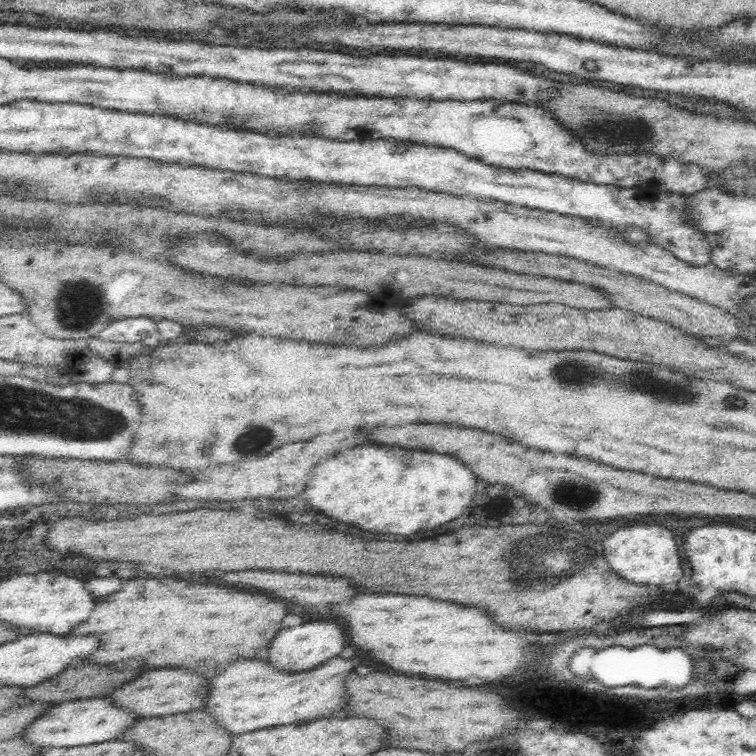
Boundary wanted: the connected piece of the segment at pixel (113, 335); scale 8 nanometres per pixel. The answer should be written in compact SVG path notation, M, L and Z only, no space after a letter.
M151 317L123 319L97 332L93 339L113 344L140 342L145 351L153 350L163 343L157 325Z

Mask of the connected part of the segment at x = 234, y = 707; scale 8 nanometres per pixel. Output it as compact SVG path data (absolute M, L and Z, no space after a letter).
M332 658L310 672L282 674L270 667L265 660L232 662L218 676L208 680L208 694L202 710L214 716L216 724L230 734L290 724L294 720L314 720L318 716L330 716L332 712L338 712L342 704L344 676L356 666L360 666L356 660Z

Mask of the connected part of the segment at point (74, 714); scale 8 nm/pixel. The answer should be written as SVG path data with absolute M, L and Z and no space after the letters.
M88 698L88 700L74 700L74 702L49 706L34 722L24 725L24 732L20 734L28 744L34 744L38 748L74 748L74 746L88 746L88 744L112 740L134 722L136 722L134 714L116 710L102 698Z

